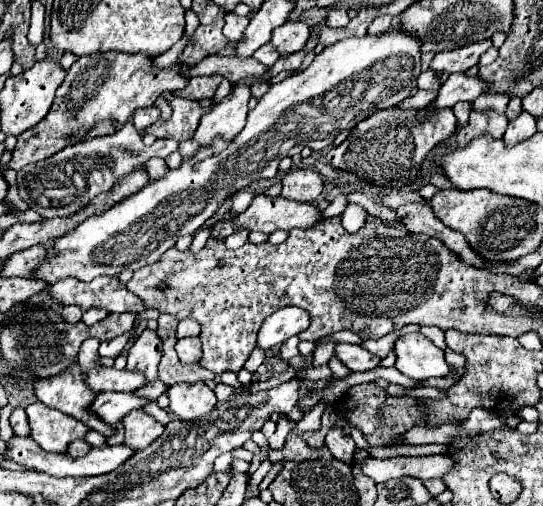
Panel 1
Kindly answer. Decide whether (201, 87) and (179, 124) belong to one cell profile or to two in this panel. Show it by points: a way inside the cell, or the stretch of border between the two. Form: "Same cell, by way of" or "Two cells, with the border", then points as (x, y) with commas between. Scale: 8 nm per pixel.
Two cells, with the border (175, 93), (178, 97), (199, 101)

